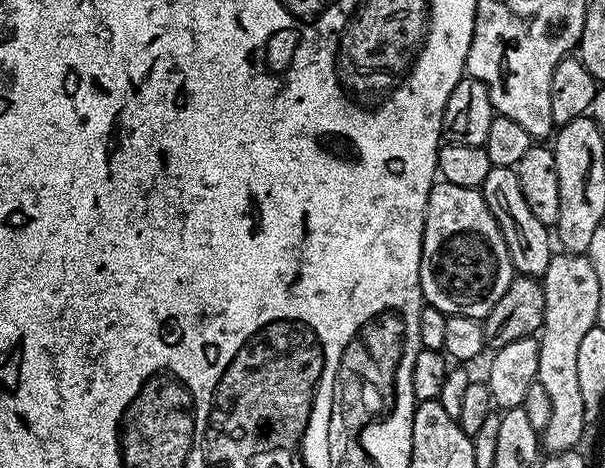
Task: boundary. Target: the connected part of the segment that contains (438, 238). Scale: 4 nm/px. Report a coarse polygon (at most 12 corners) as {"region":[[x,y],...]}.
{"region":[[440,180],[424,213],[420,292],[483,320],[510,288],[479,189]]}

